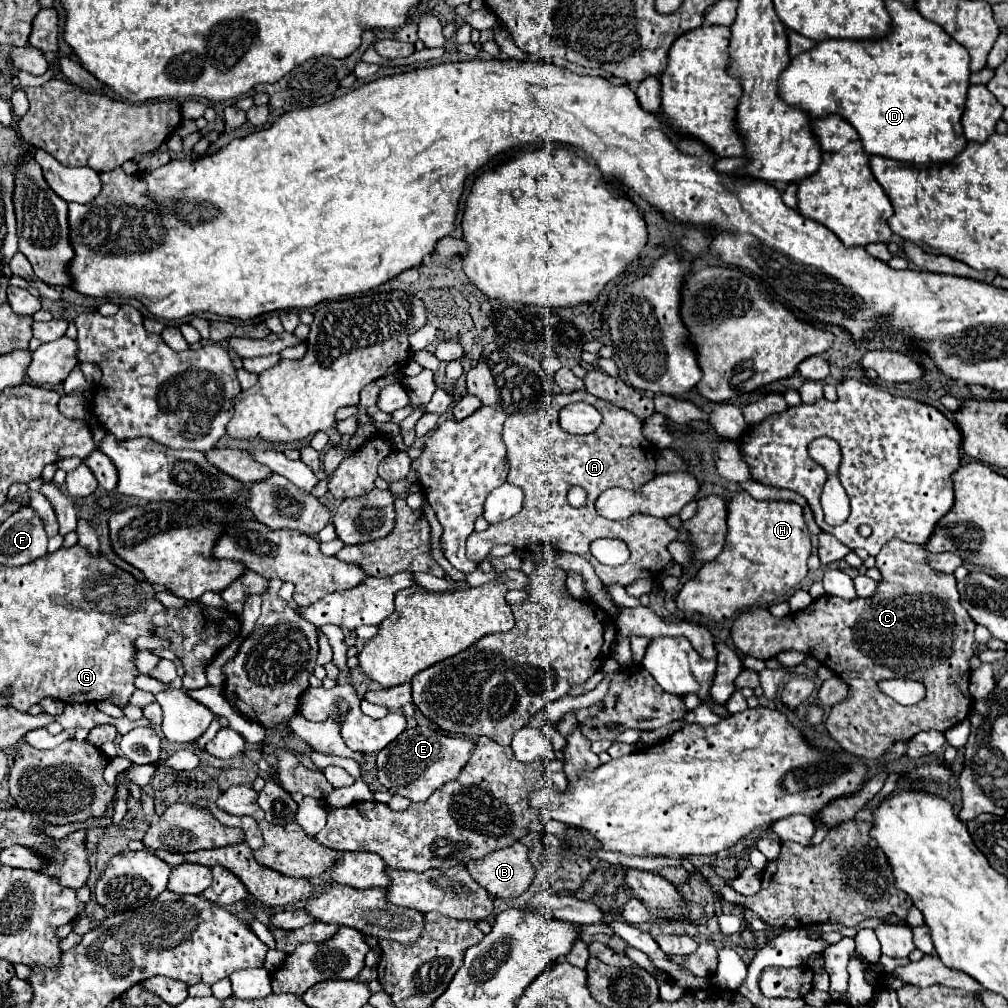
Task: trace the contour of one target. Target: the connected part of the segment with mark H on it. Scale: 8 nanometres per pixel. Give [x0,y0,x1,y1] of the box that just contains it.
[676,491,810,621]

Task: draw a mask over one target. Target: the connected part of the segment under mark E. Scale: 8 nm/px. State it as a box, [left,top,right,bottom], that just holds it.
[376,727,476,803]

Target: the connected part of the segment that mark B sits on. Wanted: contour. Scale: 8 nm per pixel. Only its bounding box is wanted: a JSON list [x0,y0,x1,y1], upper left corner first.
[466,841,534,899]

